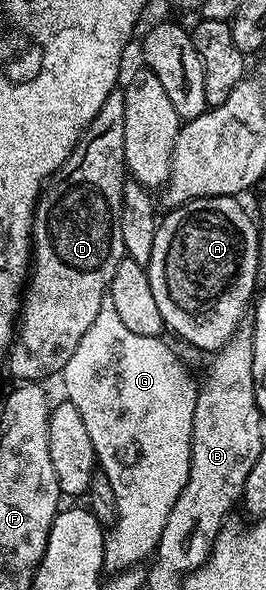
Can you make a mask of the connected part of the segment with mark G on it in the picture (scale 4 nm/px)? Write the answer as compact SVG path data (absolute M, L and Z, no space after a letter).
M105 302L61 373L66 399L81 410L98 467L108 476L109 486L116 495L116 524L103 541L102 564L107 574L134 569L139 566L135 564L146 561L154 553L161 542L161 530L165 530L165 522L169 522L169 510L173 510L173 502L181 498L181 490L185 490L189 478L197 384L187 377L165 341L157 336L132 334L121 323L121 318L117 318L117 310Z

